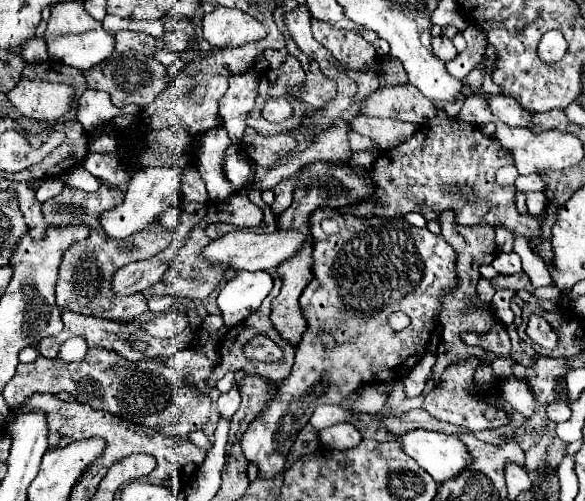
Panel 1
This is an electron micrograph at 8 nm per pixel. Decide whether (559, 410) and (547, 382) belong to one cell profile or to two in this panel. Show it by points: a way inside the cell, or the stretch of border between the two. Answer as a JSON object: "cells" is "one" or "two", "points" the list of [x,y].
{"cells":"two","points":[[547,404],[552,403],[557,398],[556,390],[560,384]]}

